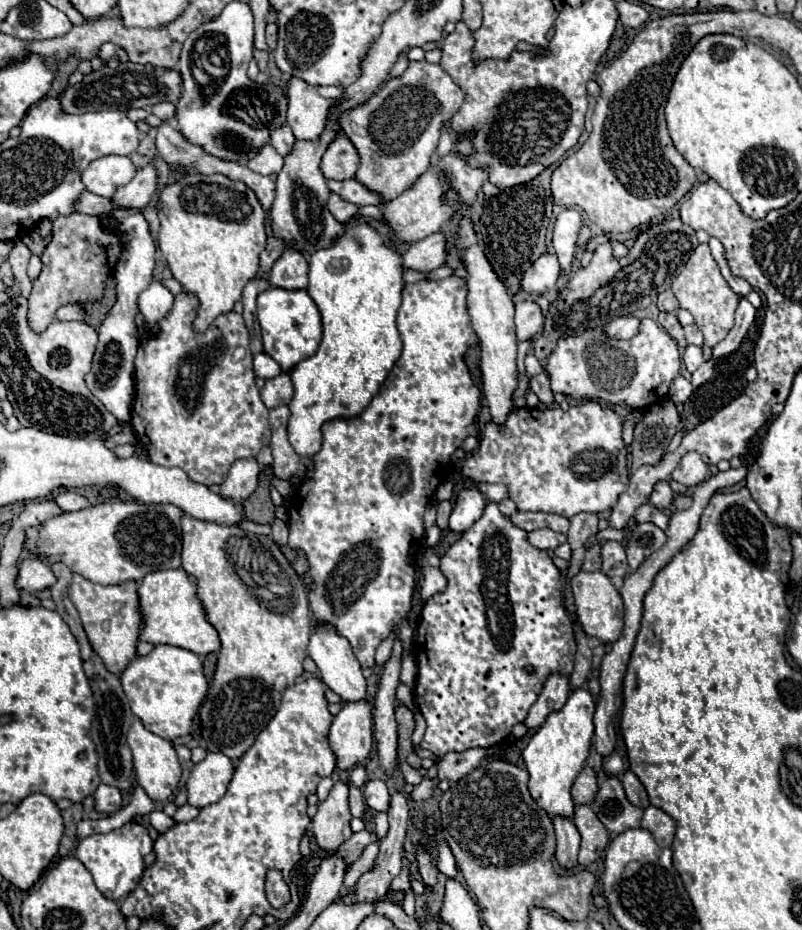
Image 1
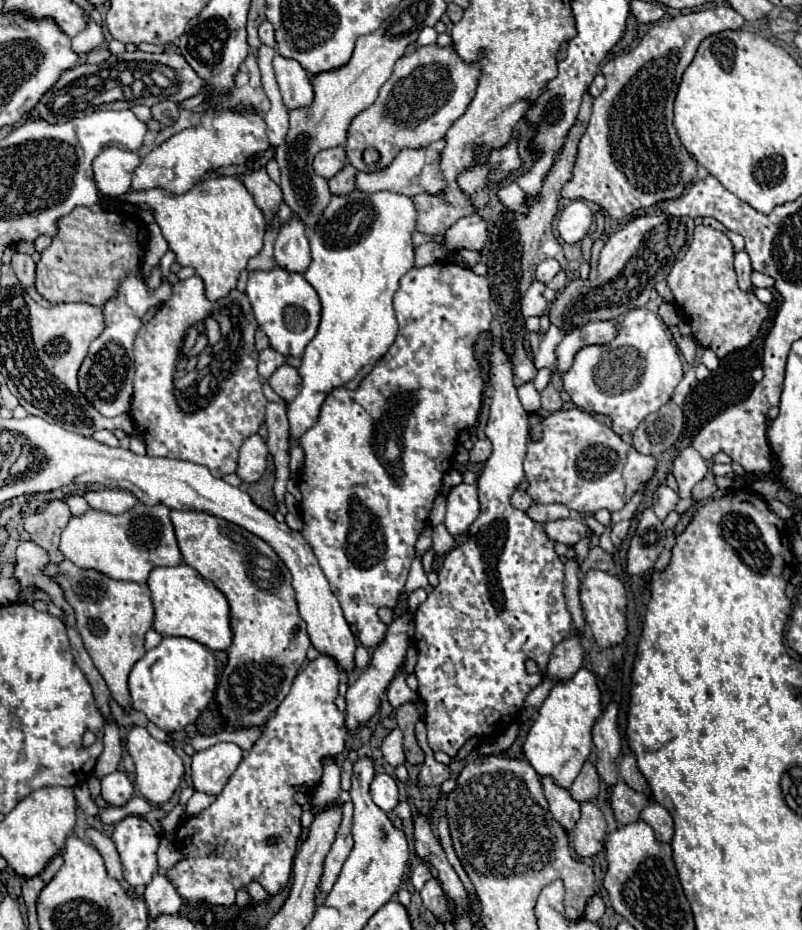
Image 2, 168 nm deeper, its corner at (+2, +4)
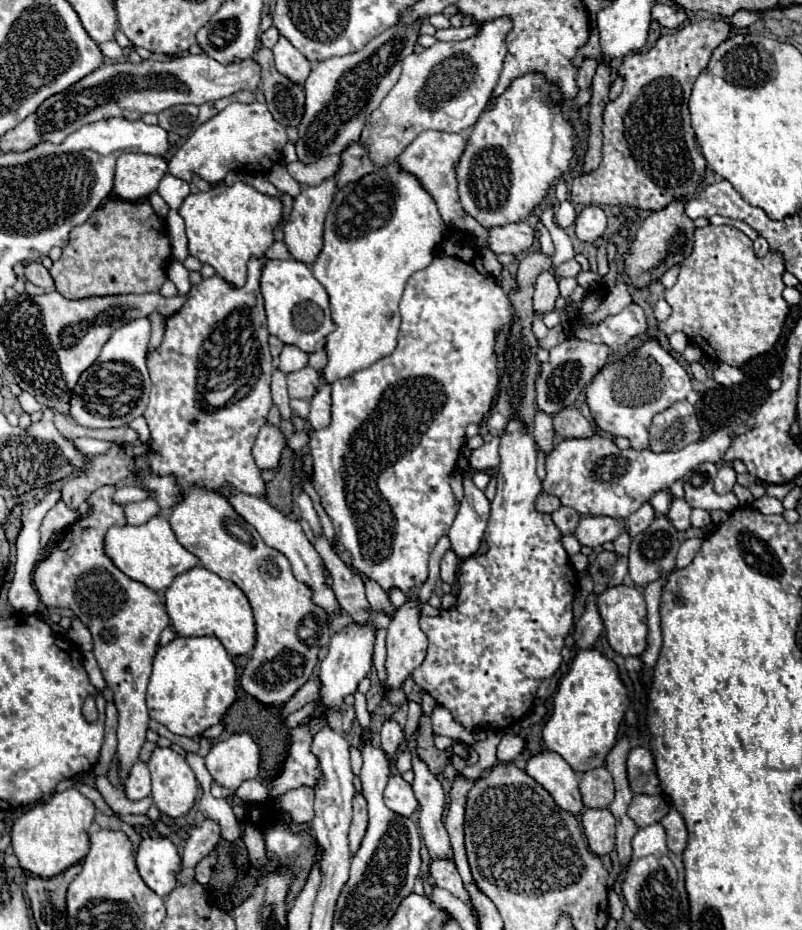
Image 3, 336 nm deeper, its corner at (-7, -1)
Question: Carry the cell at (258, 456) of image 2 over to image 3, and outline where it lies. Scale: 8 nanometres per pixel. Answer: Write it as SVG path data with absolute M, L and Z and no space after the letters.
M265 423L257 435L257 441L253 445L253 459L261 471L275 469L279 465L281 451L285 447L285 437L281 429Z

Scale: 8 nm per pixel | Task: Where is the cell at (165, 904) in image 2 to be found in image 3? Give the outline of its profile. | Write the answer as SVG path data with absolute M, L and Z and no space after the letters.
M203 819L191 829L189 839L185 843L185 849L183 849L181 869L175 875L177 885L191 887L191 883L195 883L195 867L197 867L197 863L201 859L205 859L213 851L213 847L217 845L219 839L221 839L219 825L215 821L211 821L211 819Z

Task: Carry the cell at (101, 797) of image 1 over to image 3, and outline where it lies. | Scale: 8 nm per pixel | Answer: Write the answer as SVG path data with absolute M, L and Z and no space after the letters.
M135 763L123 781L123 791L129 801L141 801L151 793L151 781L149 781L149 769L145 763Z

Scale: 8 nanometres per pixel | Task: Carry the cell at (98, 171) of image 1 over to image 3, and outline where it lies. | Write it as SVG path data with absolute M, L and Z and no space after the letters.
M121 153L115 165L113 191L125 201L137 201L151 195L167 171L163 157L145 153Z

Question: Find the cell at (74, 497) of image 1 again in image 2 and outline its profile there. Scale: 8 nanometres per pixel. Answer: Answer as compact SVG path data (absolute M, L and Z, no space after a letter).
M100 490L100 492L86 492L84 494L88 504L94 510L102 510L108 514L122 514L128 512L138 498L126 490Z

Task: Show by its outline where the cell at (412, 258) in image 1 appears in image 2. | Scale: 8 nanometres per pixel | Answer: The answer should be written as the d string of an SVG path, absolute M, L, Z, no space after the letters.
M476 212L460 218L450 230L446 230L444 246L450 250L482 250L488 240L488 222Z

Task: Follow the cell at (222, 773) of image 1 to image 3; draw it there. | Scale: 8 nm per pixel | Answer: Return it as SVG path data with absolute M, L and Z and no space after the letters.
M235 733L227 741L211 747L205 767L213 781L227 789L237 789L243 781L259 775L259 747L247 733Z

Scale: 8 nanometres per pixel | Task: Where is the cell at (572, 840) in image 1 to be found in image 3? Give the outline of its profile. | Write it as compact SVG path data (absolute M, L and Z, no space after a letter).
M543 751L531 757L525 771L551 793L551 797L563 811L575 817L583 813L585 805L579 793L579 775L557 753Z

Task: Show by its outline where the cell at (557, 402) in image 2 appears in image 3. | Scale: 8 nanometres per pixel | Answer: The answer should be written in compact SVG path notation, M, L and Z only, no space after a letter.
M565 407L559 415L553 415L553 429L561 437L591 437L595 429L575 407Z

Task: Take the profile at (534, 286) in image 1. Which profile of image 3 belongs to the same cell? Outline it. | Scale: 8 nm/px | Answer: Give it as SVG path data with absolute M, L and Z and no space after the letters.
M571 259L571 261L561 263L561 265L553 271L553 275L555 275L555 277L577 277L579 271L581 271L581 269L579 269L579 263L577 263L575 259Z

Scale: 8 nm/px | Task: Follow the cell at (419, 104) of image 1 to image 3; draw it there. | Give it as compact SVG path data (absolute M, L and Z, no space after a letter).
M501 17L483 23L479 33L465 41L435 41L435 45L423 53L411 53L403 61L401 79L389 91L383 103L369 115L363 127L361 143L367 143L371 161L377 167L383 167L383 163L393 163L419 133L429 129L447 133L463 133L465 129L471 129L475 119L479 119L479 115L485 111L497 85L503 59L507 55L505 37L509 29L511 21Z

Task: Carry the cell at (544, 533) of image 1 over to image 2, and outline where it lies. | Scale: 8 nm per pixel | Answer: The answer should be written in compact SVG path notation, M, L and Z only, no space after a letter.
M574 518L546 522L544 528L546 528L546 534L554 542L562 542L562 544L568 544L568 546L574 546L578 540L582 540L590 532L590 528L586 526L584 520L574 520Z

